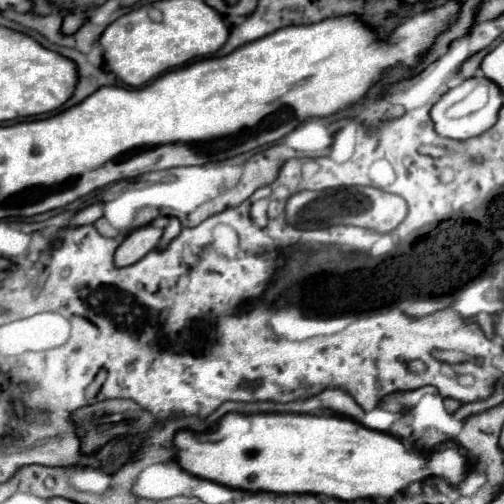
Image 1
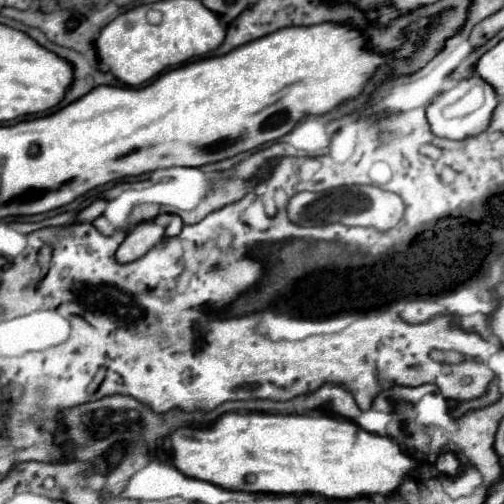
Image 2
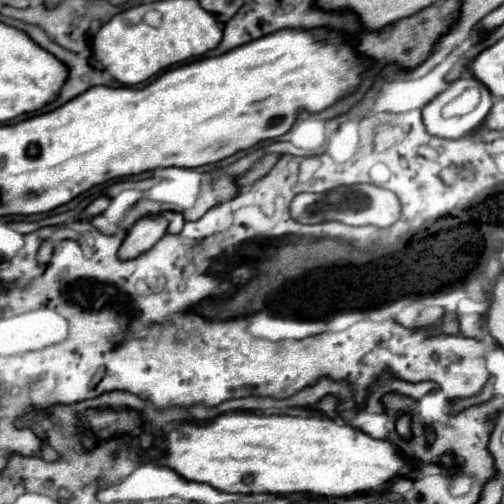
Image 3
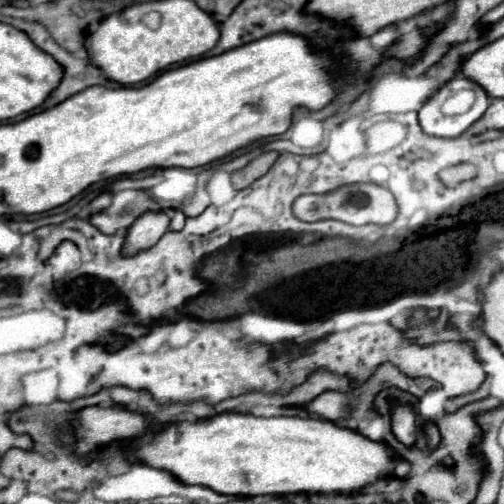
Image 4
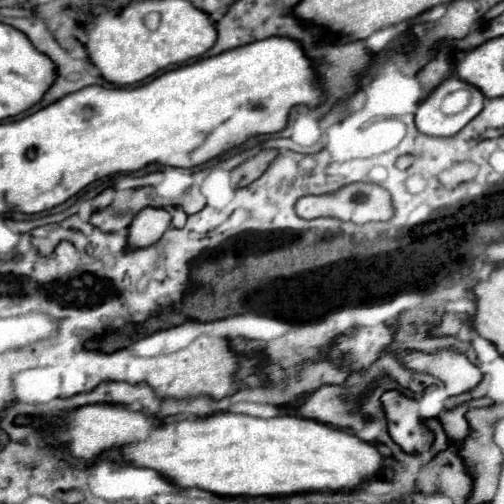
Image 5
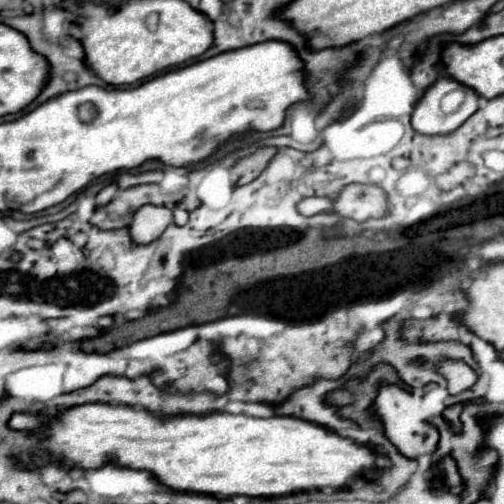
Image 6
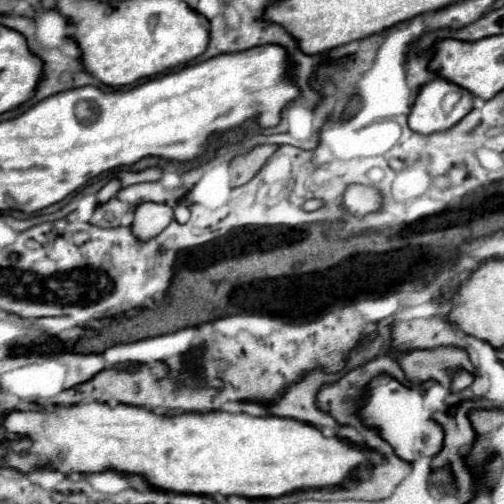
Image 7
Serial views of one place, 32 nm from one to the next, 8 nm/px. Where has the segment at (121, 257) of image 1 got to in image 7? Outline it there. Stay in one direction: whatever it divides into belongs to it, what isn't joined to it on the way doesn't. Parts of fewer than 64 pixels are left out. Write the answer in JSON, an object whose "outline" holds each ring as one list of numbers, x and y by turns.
{"outline":[[144,202,134,212,132,232,140,240,150,240,158,236,174,218,174,210,168,204,158,202]]}

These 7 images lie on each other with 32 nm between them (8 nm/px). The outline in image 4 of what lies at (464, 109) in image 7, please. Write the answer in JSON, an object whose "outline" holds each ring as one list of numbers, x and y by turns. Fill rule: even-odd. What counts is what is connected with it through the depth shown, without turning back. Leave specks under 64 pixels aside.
{"outline":[[458,74,458,76,454,76,450,82,446,82,446,84,418,110,418,122,420,122,420,128,422,128,426,134,430,134,430,136,456,138,456,136,460,136,472,122,476,122,476,120,484,114,484,110,488,108,488,104,490,104,490,98,486,96,486,92,484,92,478,84,466,80,462,74],[462,88,470,88,470,90,476,92,476,102,474,102,474,106,472,106,466,114,462,114,462,116,442,116,442,110,440,110,440,108,442,108,444,100,446,100,448,96,456,94,456,92,462,90]]}

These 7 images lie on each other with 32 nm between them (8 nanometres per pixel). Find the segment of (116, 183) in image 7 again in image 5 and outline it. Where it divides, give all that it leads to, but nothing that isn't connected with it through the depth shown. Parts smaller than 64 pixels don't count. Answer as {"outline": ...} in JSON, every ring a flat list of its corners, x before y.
{"outline":[[106,188,106,190,102,190,102,192,94,198,94,208,106,208,108,204,112,204,114,194,116,194,114,188]]}

